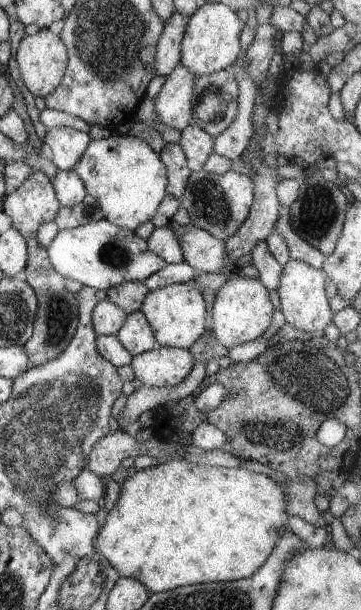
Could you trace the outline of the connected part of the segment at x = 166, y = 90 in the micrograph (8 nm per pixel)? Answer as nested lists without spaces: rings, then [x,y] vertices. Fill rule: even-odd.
[[[181,64],[167,76],[159,95],[154,100],[157,114],[163,123],[182,131],[192,124],[194,116],[194,81],[192,70]]]

